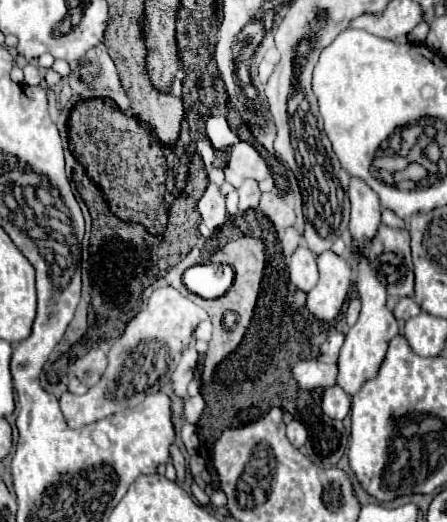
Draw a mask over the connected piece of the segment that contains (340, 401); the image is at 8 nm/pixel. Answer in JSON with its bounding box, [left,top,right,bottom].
[321,385,351,419]

